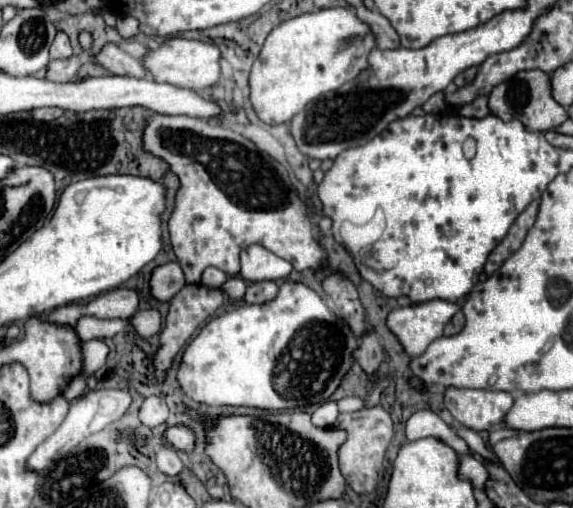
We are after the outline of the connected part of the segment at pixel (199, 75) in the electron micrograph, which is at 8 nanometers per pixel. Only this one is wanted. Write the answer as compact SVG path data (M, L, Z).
M174 37L170 41L162 43L156 51L150 51L142 65L146 67L146 71L158 83L170 83L170 85L176 85L176 87L202 91L202 89L208 89L208 87L218 83L218 79L220 79L220 59L222 59L222 53L216 45Z

